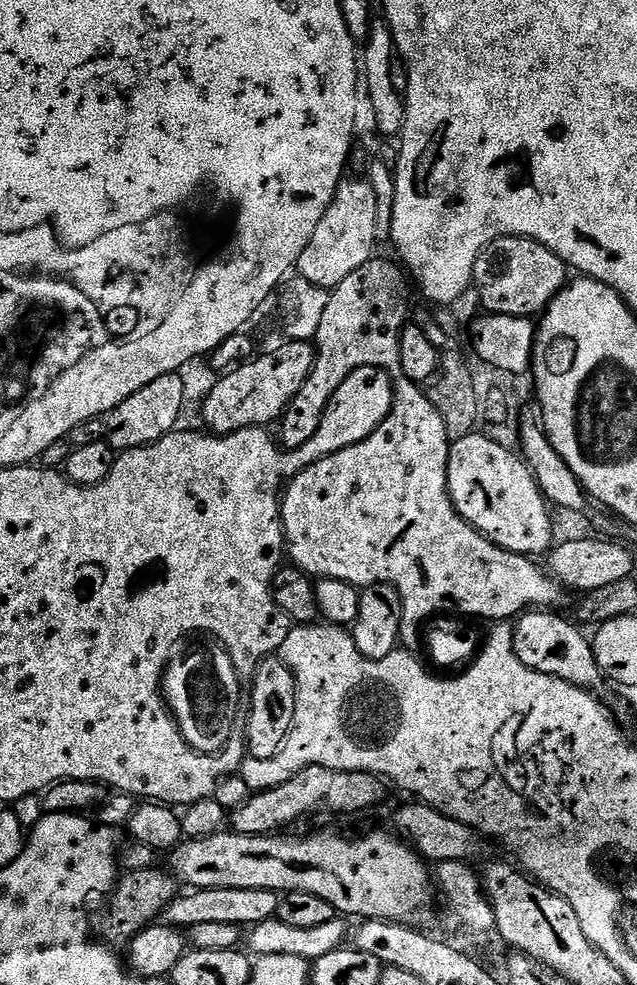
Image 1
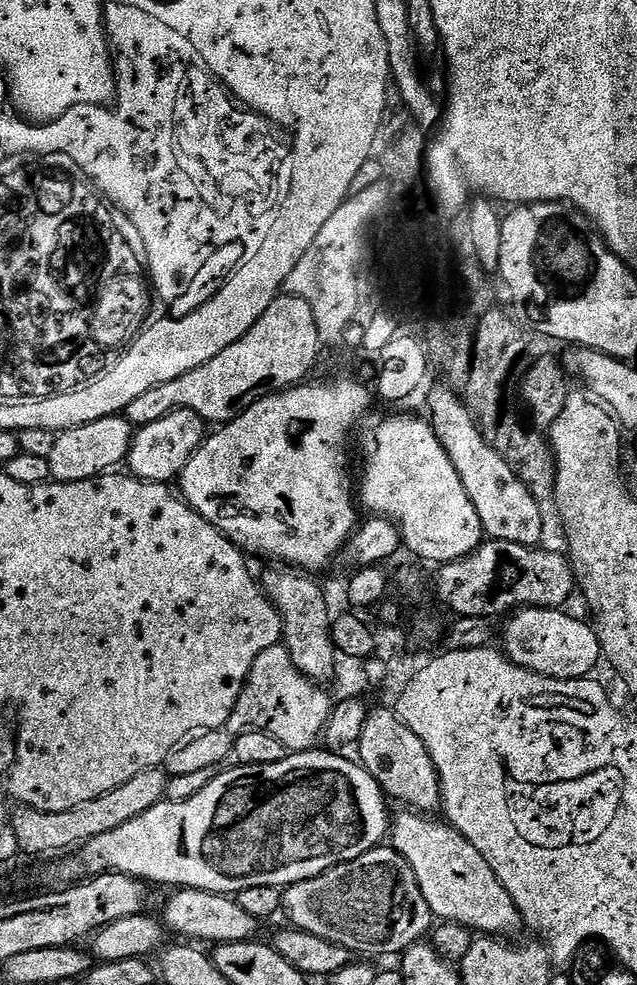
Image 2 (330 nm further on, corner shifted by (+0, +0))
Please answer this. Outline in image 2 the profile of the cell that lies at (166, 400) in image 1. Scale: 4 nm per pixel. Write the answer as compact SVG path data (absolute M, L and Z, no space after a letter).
M117 414L86 422L82 426L65 428L57 435L53 450L48 456L50 477L61 484L88 480L91 476L102 476L113 471L115 464L123 465L132 449L134 425L127 415Z

